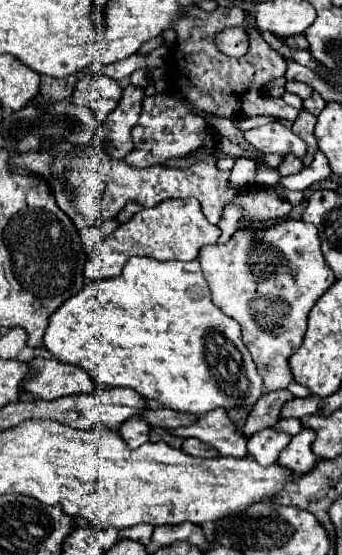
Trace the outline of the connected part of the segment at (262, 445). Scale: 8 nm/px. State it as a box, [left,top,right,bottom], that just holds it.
[247,429,291,467]

